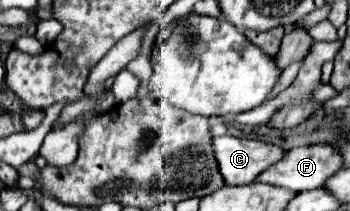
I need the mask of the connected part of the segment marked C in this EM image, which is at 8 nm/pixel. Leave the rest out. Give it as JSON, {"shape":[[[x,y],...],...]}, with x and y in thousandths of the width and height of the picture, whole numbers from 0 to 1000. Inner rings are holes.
{"shape":[[[660,640],[609,659],[626,810],[649,877],[706,877],[734,858],[751,801],[803,763],[809,706],[729,659],[683,659]]]}

